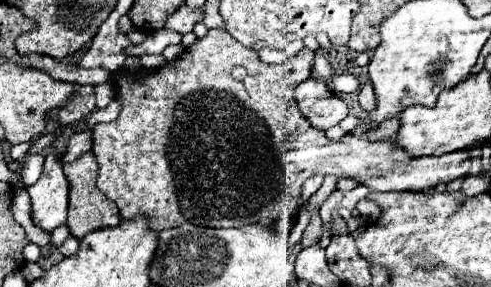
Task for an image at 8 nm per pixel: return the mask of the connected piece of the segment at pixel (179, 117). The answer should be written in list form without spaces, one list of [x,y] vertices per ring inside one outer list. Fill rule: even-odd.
[[[213,29],[203,39],[197,39],[193,45],[189,45],[175,61],[169,61],[163,67],[153,69],[143,79],[135,73],[123,73],[115,81],[115,75],[113,75],[111,83],[115,87],[117,99],[121,101],[121,113],[113,123],[101,123],[93,129],[93,149],[91,151],[93,151],[93,155],[97,159],[97,165],[99,165],[97,187],[111,201],[117,203],[123,219],[133,219],[135,215],[145,215],[151,223],[149,229],[161,231],[161,229],[179,227],[185,221],[195,223],[195,225],[203,225],[203,227],[243,227],[243,225],[253,225],[253,223],[259,223],[259,221],[265,221],[265,219],[273,221],[279,215],[289,215],[291,217],[297,211],[295,199],[299,197],[299,187],[303,185],[305,179],[309,179],[311,175],[317,175],[317,173],[321,173],[321,175],[331,175],[333,173],[333,175],[339,175],[339,177],[349,175],[349,177],[358,179],[373,191],[427,191],[429,187],[435,187],[439,183],[449,183],[453,179],[467,177],[469,167],[471,167],[469,149],[453,151],[453,153],[441,155],[441,157],[409,157],[409,153],[405,153],[405,149],[401,149],[388,141],[369,142],[355,139],[355,137],[343,137],[339,141],[331,141],[331,139],[325,137],[325,133],[313,129],[313,125],[309,125],[309,121],[299,111],[297,99],[295,99],[297,85],[303,83],[305,79],[309,79],[309,75],[311,75],[313,57],[315,57],[315,53],[305,47],[297,55],[289,57],[285,63],[267,65],[259,59],[255,49],[249,49],[249,47],[241,45],[227,31]]]

